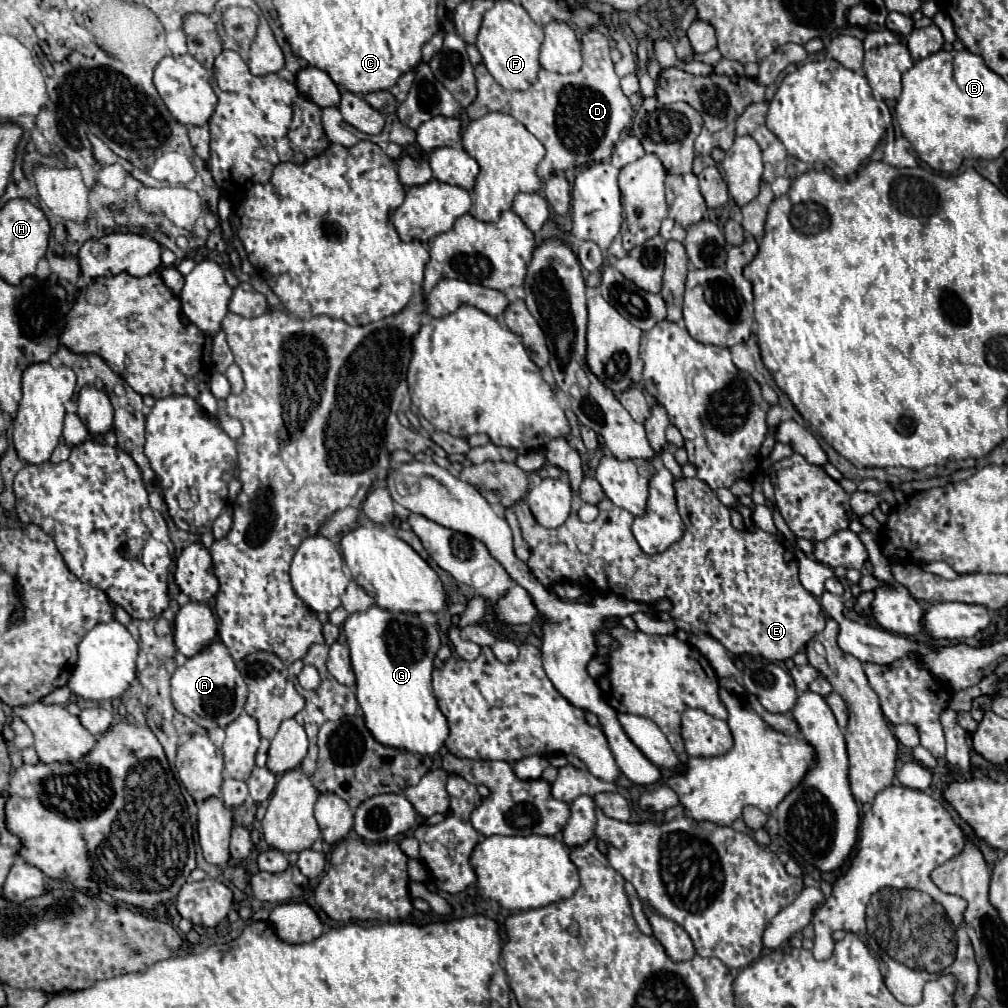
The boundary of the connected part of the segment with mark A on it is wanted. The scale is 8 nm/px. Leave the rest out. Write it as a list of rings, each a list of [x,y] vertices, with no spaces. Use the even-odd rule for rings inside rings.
[[[212,642],[202,652],[188,658],[184,666],[176,668],[172,674],[172,702],[180,714],[188,716],[206,730],[214,730],[218,726],[226,728],[242,714],[246,702],[246,682],[222,642]]]

